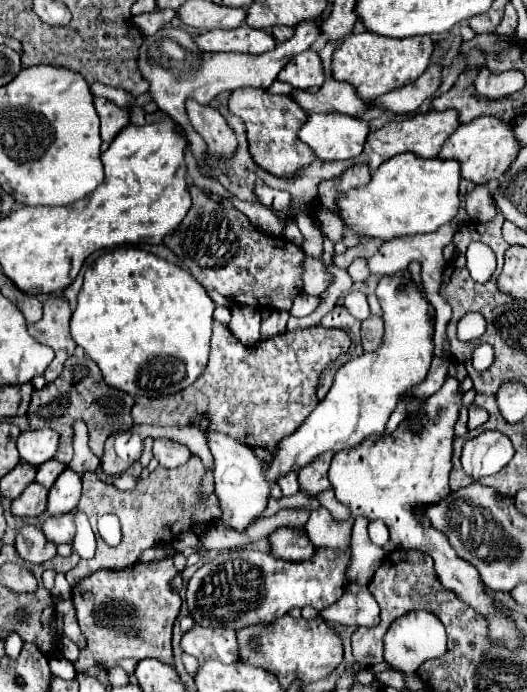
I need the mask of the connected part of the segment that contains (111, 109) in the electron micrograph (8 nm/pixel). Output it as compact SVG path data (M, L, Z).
M94 97L94 105L100 117L100 135L104 141L112 141L120 129L130 123L128 109L122 109L104 97Z

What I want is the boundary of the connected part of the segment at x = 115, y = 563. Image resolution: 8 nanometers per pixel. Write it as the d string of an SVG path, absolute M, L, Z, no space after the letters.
M192 455L188 463L176 469L164 469L156 467L146 479L138 477L136 487L132 491L118 491L114 485L104 483L96 471L86 471L82 475L84 491L80 499L80 511L88 517L92 529L96 531L96 519L104 513L116 513L120 517L122 525L122 543L118 547L108 547L102 537L96 533L98 549L96 555L88 561L80 561L72 571L66 573L66 579L70 587L74 587L80 579L92 575L98 569L124 569L132 567L136 563L136 557L142 549L172 543L182 531L192 529L196 523L216 521L220 517L220 509L216 507L216 497L208 497L206 501L198 501L196 491L200 485L200 479L204 475L204 465L200 457Z

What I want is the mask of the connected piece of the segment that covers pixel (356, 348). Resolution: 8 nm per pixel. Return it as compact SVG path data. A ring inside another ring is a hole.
M336 305L328 315L322 317L320 325L324 325L324 327L338 327L338 329L344 329L344 331L348 333L348 337L352 339L352 351L348 351L348 353L340 359L340 365L346 363L348 359L358 357L358 355L364 353L362 343L360 343L360 321L356 321L356 319L348 313L346 307Z

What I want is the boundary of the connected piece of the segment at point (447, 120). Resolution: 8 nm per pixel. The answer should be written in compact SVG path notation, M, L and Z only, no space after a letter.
M446 109L446 111L426 111L426 113L418 113L410 119L404 121L388 121L384 127L370 131L366 145L364 145L364 155L368 159L370 169L376 169L378 165L382 165L384 161L388 161L390 157L398 155L398 153L406 153L406 151L414 151L420 157L436 157L442 149L442 145L446 143L446 139L460 127L460 113L456 109Z

